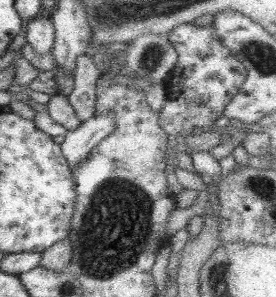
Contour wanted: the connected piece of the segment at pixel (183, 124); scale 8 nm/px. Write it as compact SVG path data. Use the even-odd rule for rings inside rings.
M183 23L167 32L169 42L177 51L177 62L170 77L163 79L168 99L160 110L159 124L176 140L183 139L180 136L191 135L194 127L213 127L247 76L247 69L237 56L219 42L213 23L203 27L194 23Z

